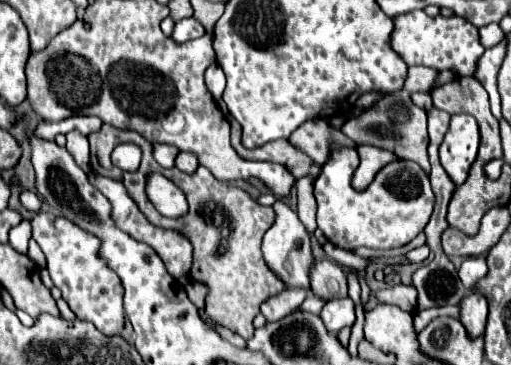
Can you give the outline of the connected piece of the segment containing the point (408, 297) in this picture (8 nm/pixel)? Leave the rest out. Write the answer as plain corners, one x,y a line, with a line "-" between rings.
397,284
393,288
381,288
375,292
375,298
381,304
395,304
407,312
415,310
415,300
417,300
417,292
413,286
405,286
405,284

